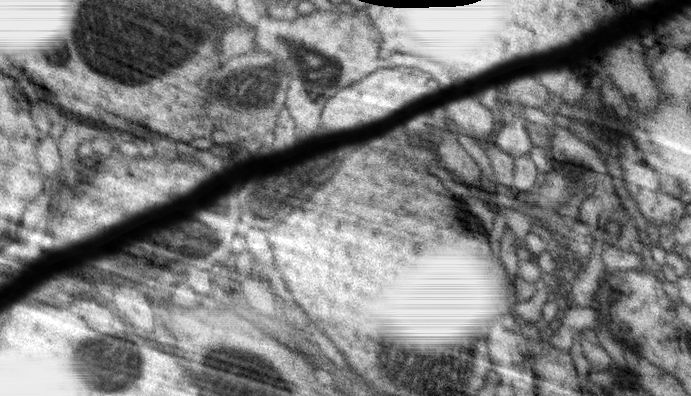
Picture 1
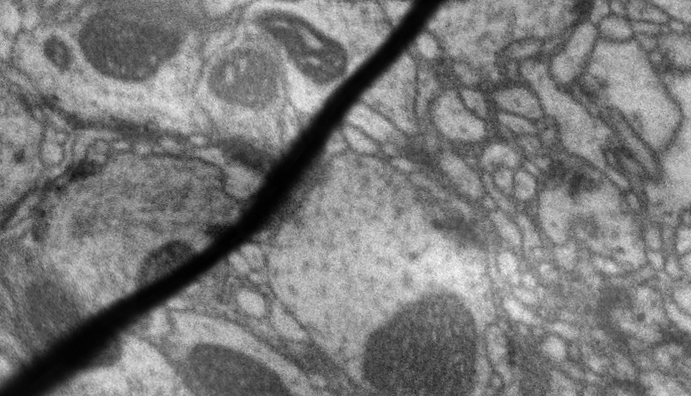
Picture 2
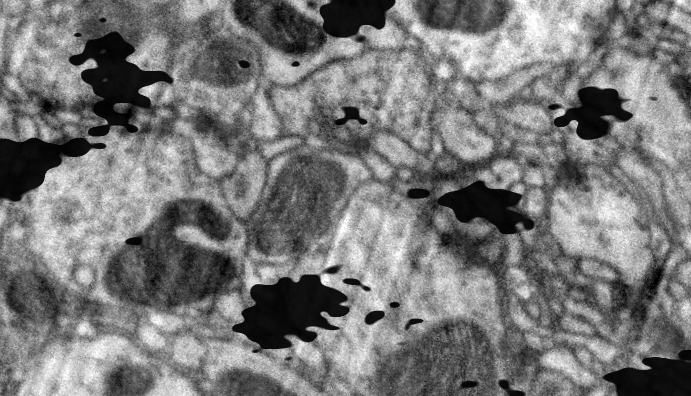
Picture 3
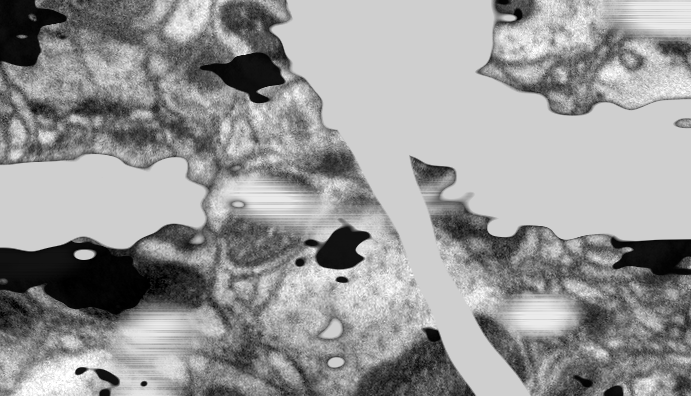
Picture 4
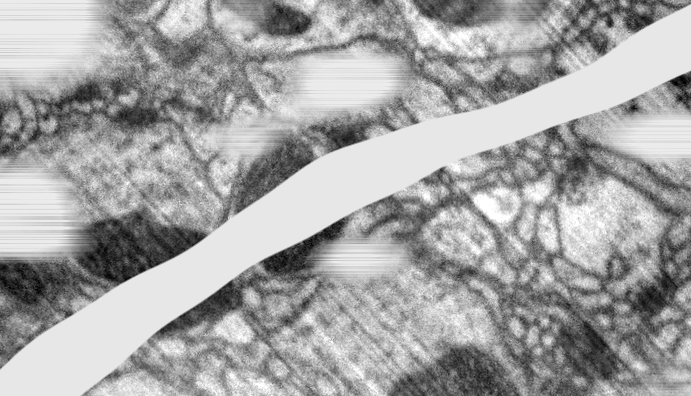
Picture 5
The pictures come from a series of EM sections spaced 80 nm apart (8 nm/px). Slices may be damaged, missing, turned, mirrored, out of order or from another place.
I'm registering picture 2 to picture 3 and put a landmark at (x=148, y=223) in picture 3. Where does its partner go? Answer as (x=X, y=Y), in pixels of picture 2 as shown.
(x=164, y=240)

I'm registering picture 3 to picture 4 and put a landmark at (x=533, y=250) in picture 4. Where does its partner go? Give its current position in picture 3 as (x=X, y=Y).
(x=518, y=258)

